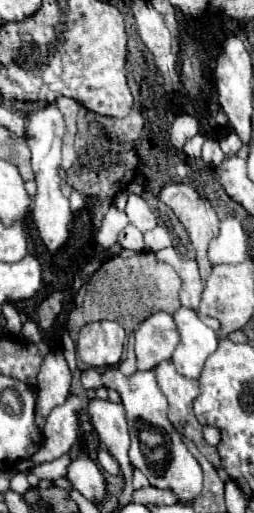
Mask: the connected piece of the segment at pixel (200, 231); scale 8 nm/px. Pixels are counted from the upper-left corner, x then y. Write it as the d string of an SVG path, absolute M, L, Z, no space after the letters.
M167 184L161 190L159 200L165 202L175 212L179 222L185 226L189 240L197 252L201 280L205 282L211 272L211 264L207 258L207 246L211 238L219 234L219 218L215 210L211 208L207 200L203 202L203 198L187 184Z

